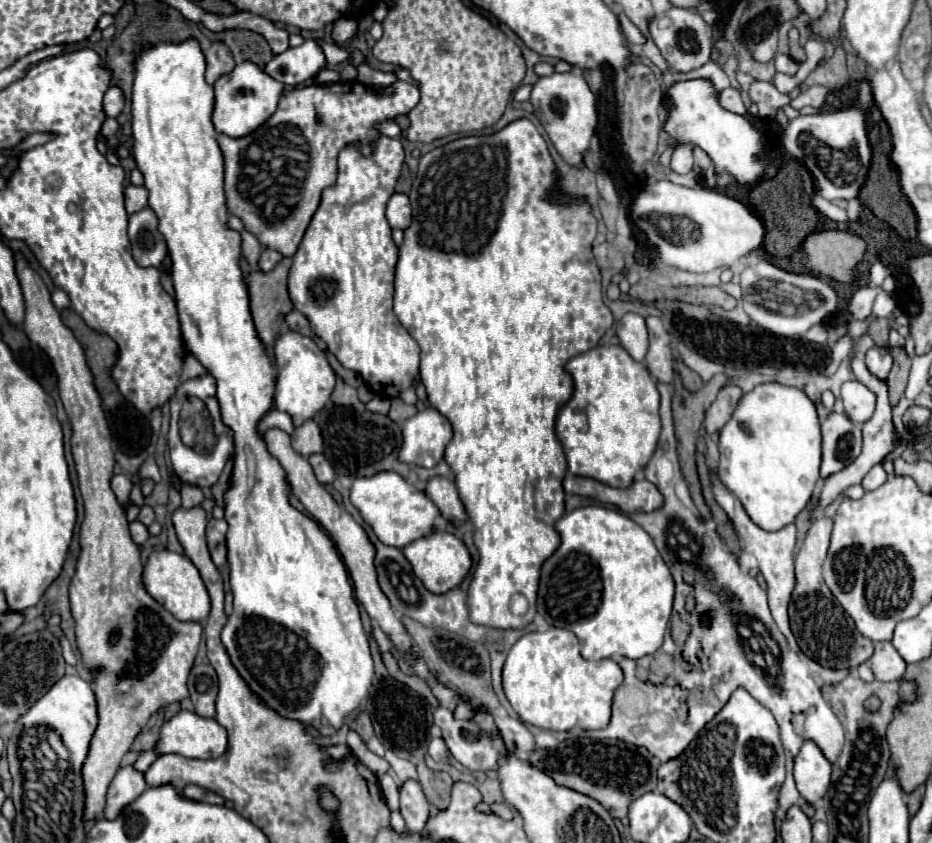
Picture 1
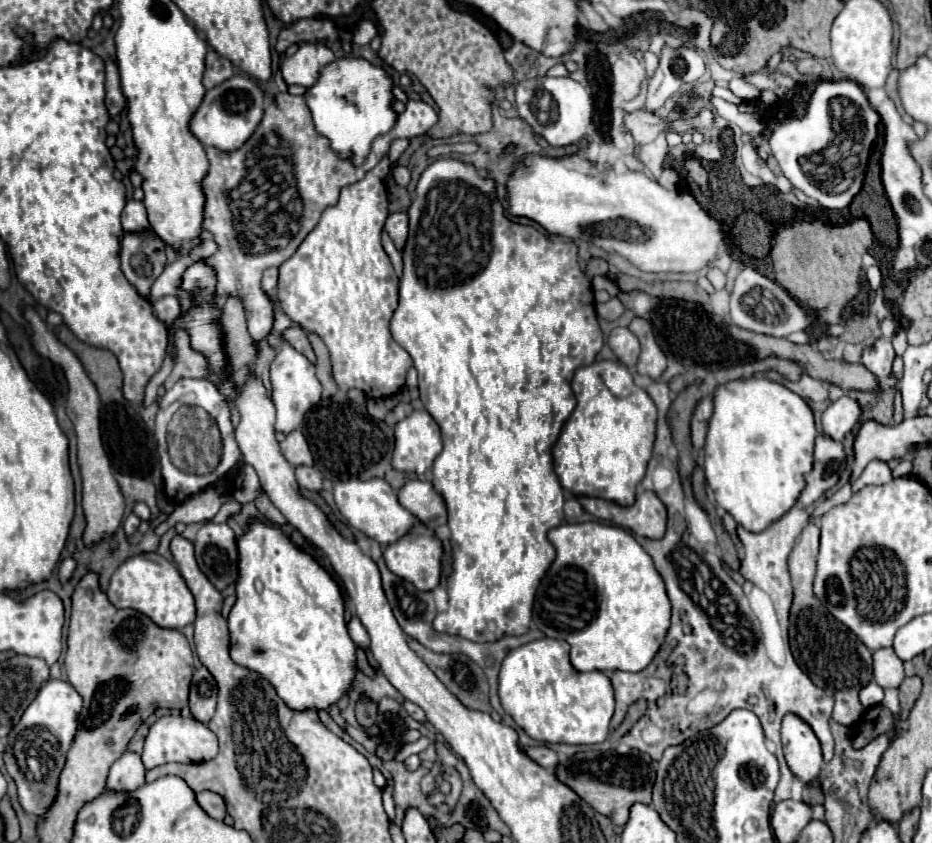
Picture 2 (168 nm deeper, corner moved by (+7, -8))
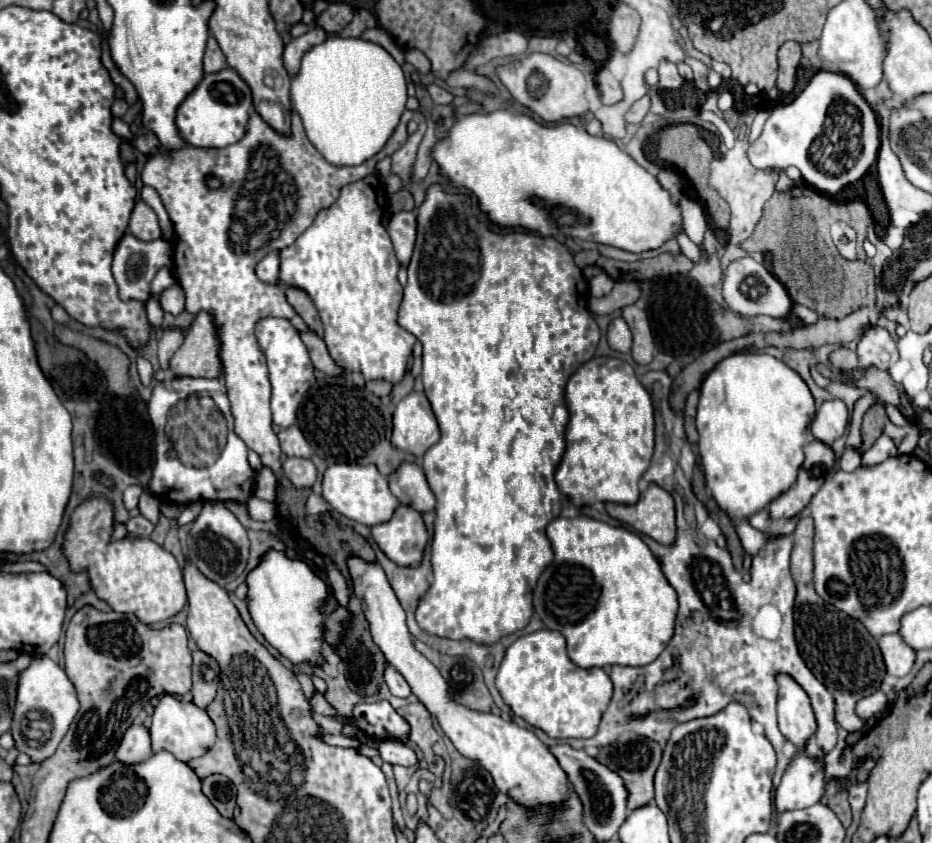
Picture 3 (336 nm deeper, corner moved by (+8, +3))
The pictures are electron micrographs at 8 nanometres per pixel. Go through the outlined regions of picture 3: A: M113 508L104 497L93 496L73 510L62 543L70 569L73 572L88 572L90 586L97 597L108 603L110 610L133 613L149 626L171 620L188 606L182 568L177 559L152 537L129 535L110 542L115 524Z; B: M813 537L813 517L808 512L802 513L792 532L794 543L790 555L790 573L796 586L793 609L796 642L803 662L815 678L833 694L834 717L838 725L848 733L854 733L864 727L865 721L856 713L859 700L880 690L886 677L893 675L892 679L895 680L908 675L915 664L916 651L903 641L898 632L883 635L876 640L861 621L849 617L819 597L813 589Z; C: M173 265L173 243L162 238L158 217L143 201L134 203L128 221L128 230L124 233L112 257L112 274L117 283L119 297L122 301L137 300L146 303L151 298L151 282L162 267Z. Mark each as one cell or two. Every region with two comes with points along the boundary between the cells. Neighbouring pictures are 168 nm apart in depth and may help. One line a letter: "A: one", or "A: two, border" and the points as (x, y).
A: one
B: two, border (878, 640), (878, 649), (885, 667), (886, 676)
C: two, border (127, 232), (142, 240), (161, 238)

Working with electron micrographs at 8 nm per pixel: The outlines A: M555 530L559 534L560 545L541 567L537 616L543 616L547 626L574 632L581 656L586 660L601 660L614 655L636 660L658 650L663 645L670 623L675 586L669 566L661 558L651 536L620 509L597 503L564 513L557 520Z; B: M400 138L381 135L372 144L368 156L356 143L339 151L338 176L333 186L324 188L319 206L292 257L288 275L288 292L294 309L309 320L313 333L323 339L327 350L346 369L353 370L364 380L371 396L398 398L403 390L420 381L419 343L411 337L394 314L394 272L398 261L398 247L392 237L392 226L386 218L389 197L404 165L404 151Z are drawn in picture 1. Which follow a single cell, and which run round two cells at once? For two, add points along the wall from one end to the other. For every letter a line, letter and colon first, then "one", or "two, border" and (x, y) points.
A: one
B: one

